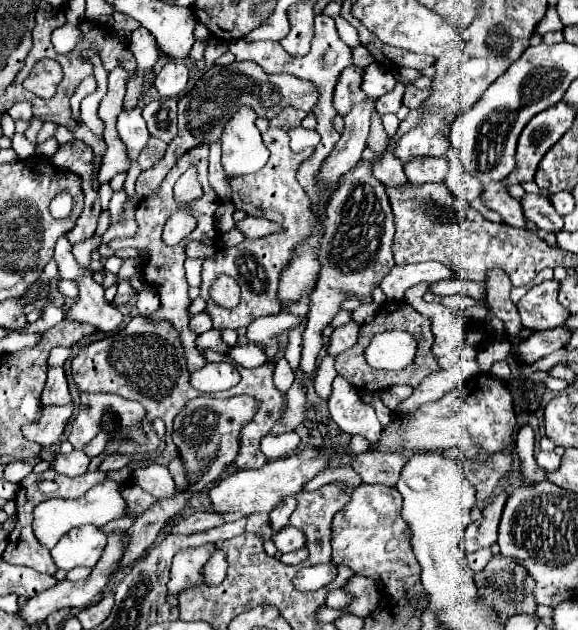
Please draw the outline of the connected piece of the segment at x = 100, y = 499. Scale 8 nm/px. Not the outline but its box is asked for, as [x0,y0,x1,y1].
[33,480,125,550]

